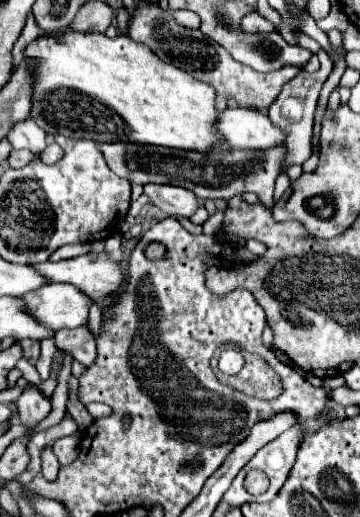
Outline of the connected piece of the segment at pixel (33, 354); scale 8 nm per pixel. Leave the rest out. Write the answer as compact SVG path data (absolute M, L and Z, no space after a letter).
M29 338L21 340L19 342L21 350L23 350L23 358L29 360L31 364L37 364L39 362L39 356L41 356L41 350L39 350L39 342L29 342Z

